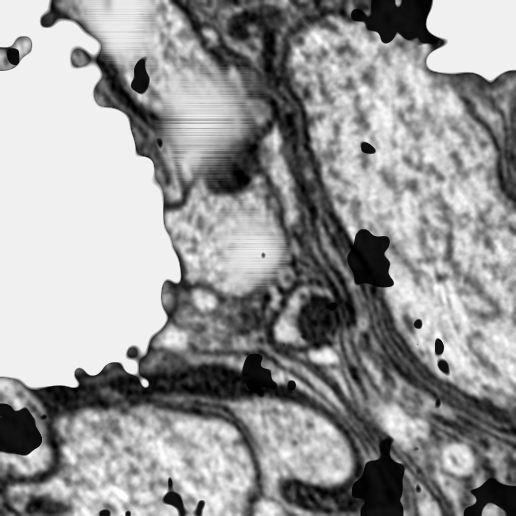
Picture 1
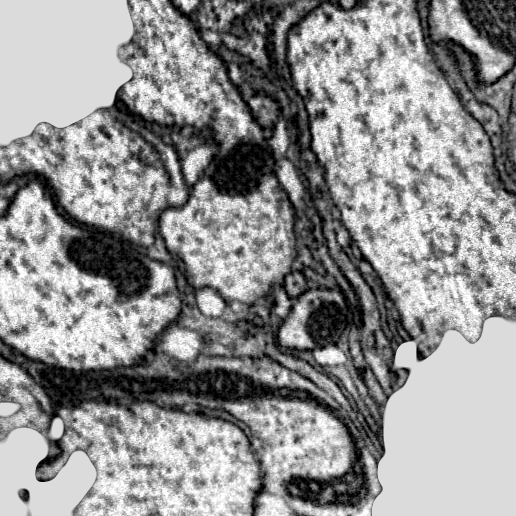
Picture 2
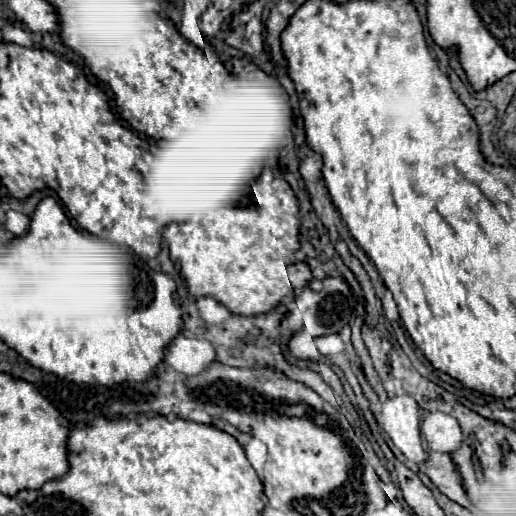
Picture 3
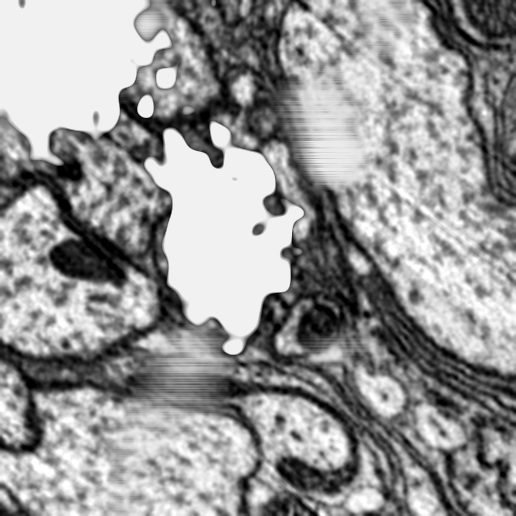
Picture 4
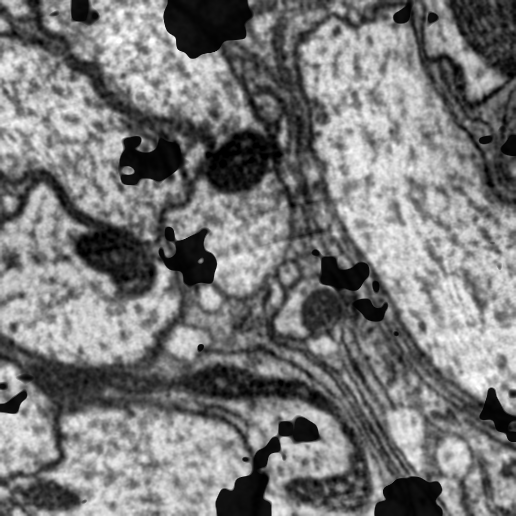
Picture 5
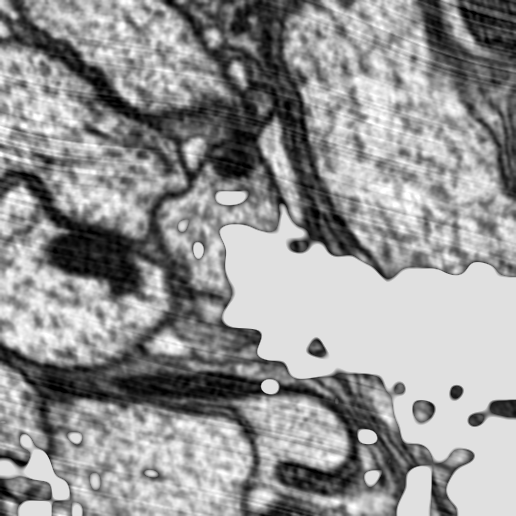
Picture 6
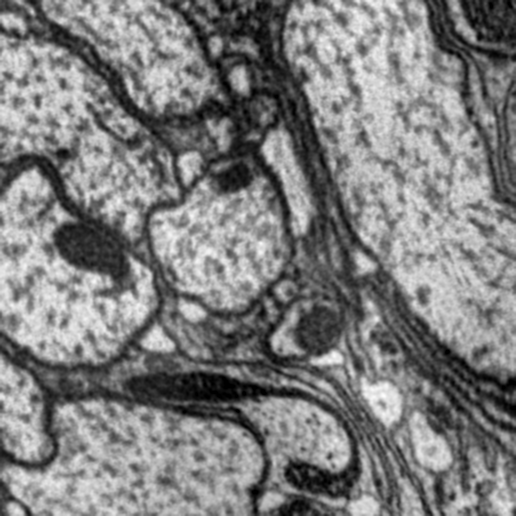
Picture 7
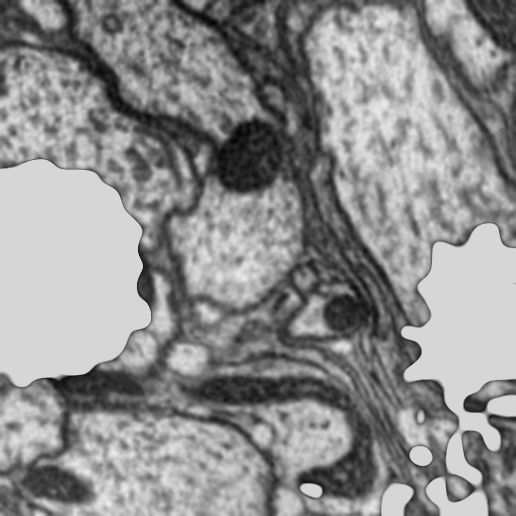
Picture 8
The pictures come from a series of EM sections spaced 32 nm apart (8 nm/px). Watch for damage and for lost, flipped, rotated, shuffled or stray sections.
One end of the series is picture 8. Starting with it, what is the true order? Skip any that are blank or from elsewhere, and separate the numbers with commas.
8, 3, 5, 2, 1, 6, 7, 4

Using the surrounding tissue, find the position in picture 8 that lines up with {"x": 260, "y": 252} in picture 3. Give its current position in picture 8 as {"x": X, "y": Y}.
{"x": 257, "y": 238}

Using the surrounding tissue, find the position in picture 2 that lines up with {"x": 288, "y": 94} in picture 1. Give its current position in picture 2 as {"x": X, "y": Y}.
{"x": 290, "y": 91}

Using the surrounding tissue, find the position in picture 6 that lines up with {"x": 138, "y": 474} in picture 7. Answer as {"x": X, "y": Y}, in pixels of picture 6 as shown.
{"x": 126, "y": 469}

